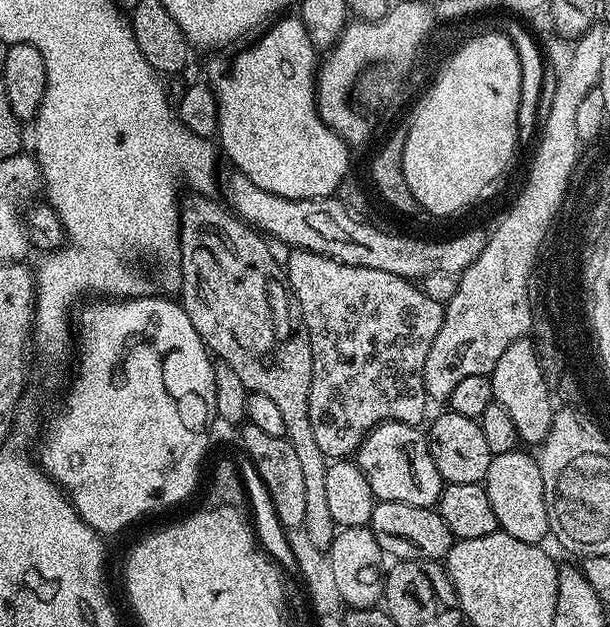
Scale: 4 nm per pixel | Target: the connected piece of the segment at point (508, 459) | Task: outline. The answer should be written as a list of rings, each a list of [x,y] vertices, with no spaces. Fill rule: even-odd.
[[[522,448],[509,451],[505,455],[492,456],[487,472],[485,488],[489,504],[502,532],[521,539],[521,543],[543,545],[549,537],[549,515],[545,507],[545,483],[541,483],[541,467],[534,456]]]

